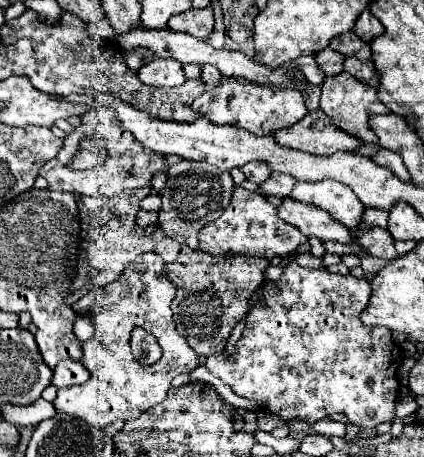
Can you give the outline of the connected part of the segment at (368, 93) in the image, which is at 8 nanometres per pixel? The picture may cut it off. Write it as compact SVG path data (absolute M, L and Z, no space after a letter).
M341 72L337 76L325 76L321 84L321 110L335 122L337 128L343 132L363 140L363 142L377 142L377 136L369 128L369 116L373 114L387 114L389 110L379 102L377 88L363 84L355 76L349 76L347 72Z

